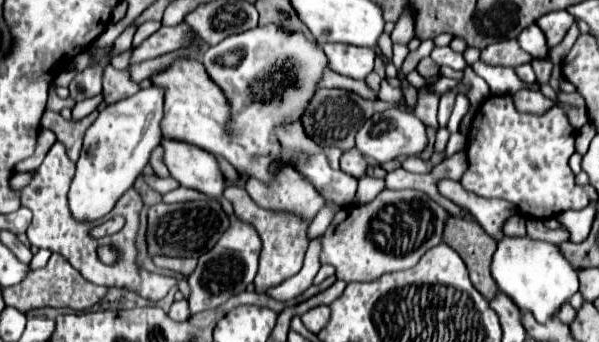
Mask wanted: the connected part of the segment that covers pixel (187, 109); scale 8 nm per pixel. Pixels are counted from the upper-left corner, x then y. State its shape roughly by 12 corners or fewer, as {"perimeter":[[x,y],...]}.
{"perimeter":[[174,58],[164,86],[166,138],[220,154],[266,184],[268,162],[226,138],[230,104],[200,60]]}

